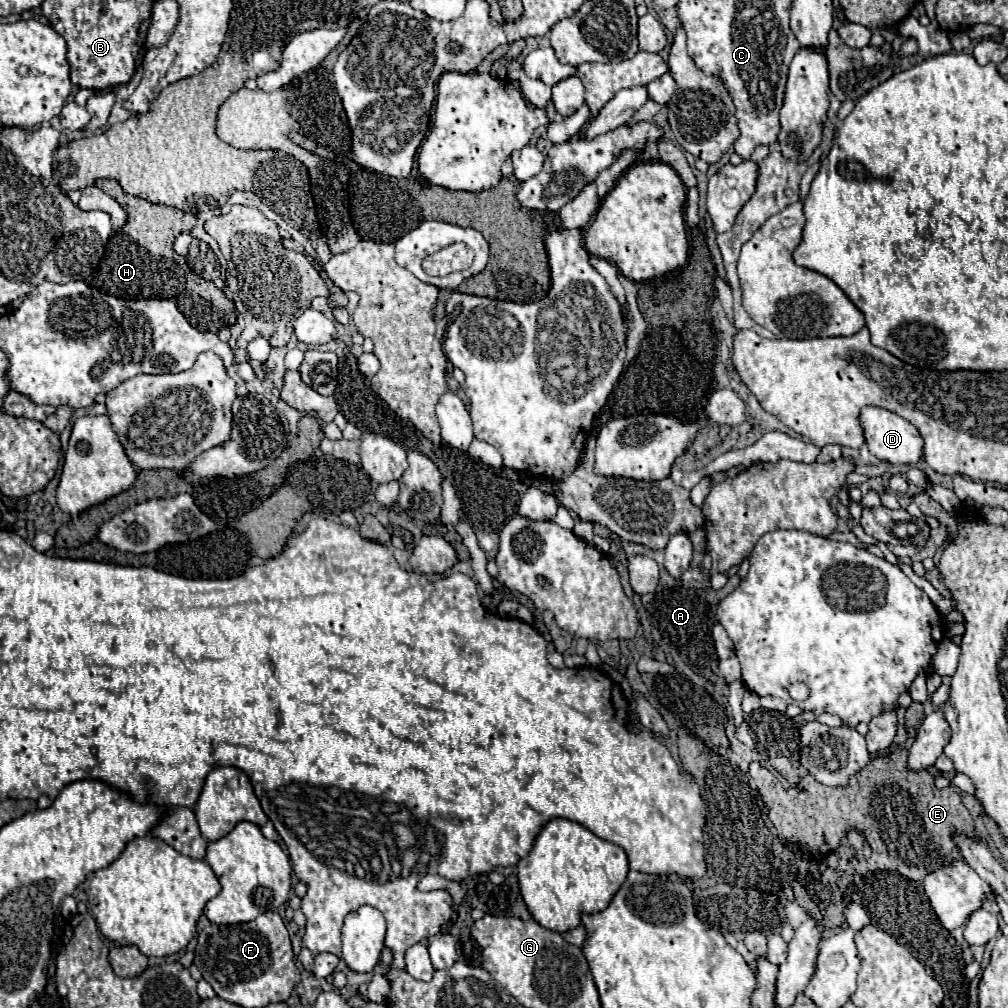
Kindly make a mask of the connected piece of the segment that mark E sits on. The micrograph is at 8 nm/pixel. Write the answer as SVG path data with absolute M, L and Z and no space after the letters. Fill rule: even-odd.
M896 748L890 756L880 756L868 762L858 774L848 780L848 786L826 786L814 776L804 776L804 792L796 788L784 790L782 784L760 764L750 764L750 776L756 780L762 800L770 808L770 820L774 822L778 836L784 842L794 842L812 856L824 856L834 850L836 822L846 830L858 830L866 842L870 838L872 856L868 858L868 870L896 870L910 880L922 880L928 872L942 868L946 862L960 860L962 854L950 840L952 830L960 830L966 836L974 832L974 818L960 800L954 786L938 790L934 778L924 772L908 772L908 752Z

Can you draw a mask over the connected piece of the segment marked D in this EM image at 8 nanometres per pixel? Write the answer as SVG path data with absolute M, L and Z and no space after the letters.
M866 406L860 412L860 424L862 424L864 436L866 436L866 444L878 460L900 466L900 464L914 464L922 458L922 436L920 436L920 432L908 420L900 418L898 414L884 410L884 408L878 408L878 406Z

